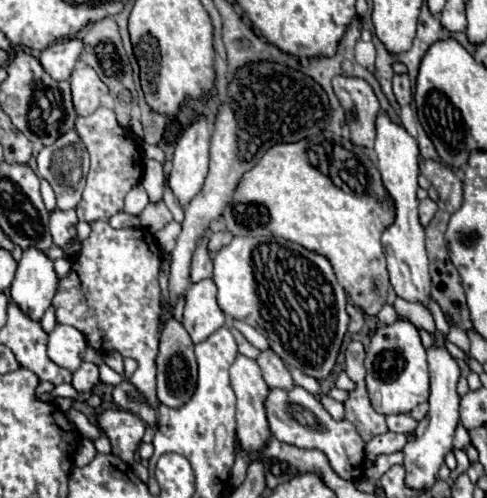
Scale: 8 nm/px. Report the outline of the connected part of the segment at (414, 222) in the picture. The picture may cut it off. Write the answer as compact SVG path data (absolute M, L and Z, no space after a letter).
M380 114L376 120L376 158L378 170L382 174L382 182L390 196L396 202L396 222L388 226L382 234L382 248L388 260L390 284L398 298L406 302L420 302L428 308L430 302L430 272L428 272L428 256L424 246L424 228L418 220L418 144L416 140L398 124L390 122L386 114Z

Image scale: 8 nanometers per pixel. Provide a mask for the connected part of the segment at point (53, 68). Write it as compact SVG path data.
M68 40L68 42L54 42L46 50L40 52L40 64L42 68L54 78L54 80L68 80L72 74L72 68L76 66L76 60L82 52L80 40Z

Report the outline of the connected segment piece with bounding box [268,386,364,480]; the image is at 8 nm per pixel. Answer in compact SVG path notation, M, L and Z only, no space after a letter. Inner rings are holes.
M294 386L292 392L270 390L268 394L268 424L272 436L284 444L298 448L316 448L326 454L334 472L344 480L358 480L364 472L364 440L360 438L354 424L348 420L334 420L326 408L304 388ZM304 412L310 412L316 418L316 424L304 422Z

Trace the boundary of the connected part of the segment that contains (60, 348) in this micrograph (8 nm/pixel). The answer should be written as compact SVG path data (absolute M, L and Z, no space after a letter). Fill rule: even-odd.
M58 324L52 330L50 340L48 340L48 358L54 364L70 372L76 372L82 364L84 352L86 352L86 340L82 332L64 324Z

